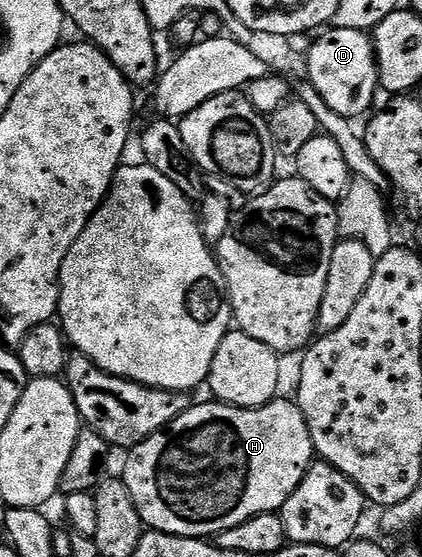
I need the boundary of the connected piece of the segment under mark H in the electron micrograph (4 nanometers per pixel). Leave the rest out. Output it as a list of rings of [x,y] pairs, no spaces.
[[[207,399],[204,405],[192,404],[173,423],[136,445],[126,457],[121,479],[129,487],[129,495],[148,530],[178,537],[215,539],[257,515],[278,513],[289,495],[297,491],[317,454],[305,415],[301,415],[294,400],[276,399],[256,409],[242,409]]]

